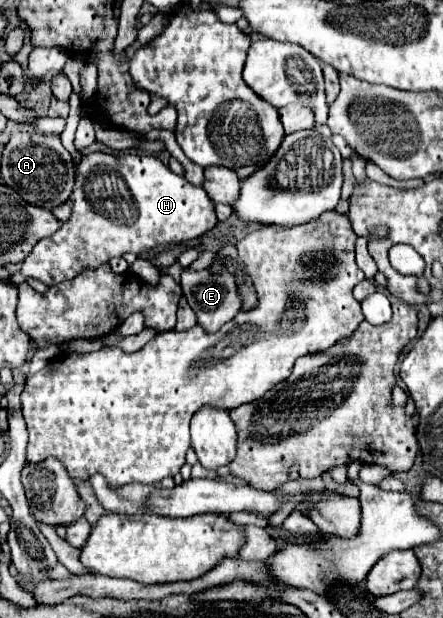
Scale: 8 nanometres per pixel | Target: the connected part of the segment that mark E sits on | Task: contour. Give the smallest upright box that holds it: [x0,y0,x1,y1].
[181,269,241,331]

